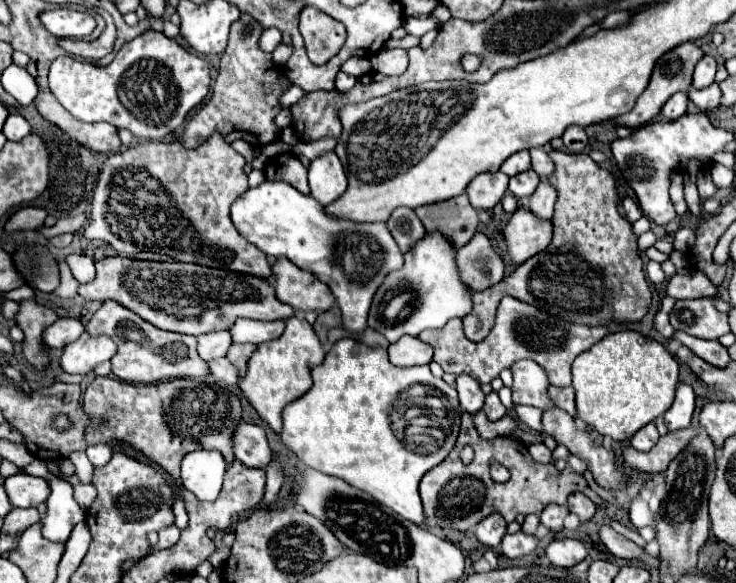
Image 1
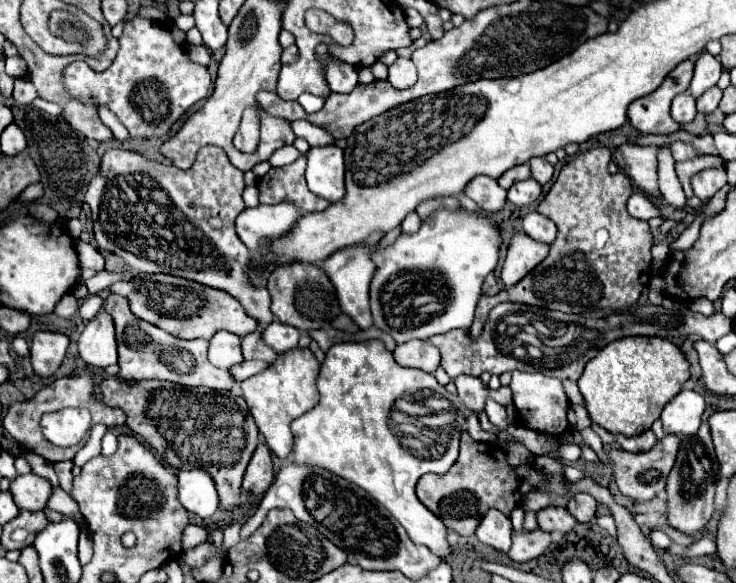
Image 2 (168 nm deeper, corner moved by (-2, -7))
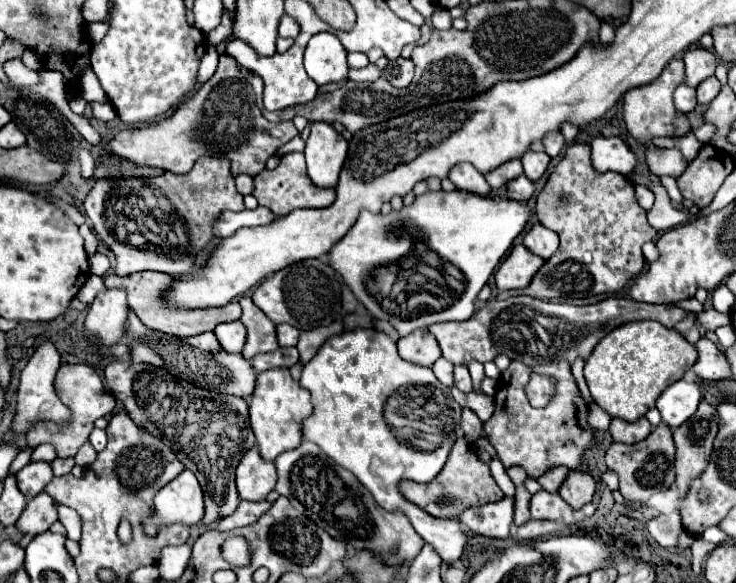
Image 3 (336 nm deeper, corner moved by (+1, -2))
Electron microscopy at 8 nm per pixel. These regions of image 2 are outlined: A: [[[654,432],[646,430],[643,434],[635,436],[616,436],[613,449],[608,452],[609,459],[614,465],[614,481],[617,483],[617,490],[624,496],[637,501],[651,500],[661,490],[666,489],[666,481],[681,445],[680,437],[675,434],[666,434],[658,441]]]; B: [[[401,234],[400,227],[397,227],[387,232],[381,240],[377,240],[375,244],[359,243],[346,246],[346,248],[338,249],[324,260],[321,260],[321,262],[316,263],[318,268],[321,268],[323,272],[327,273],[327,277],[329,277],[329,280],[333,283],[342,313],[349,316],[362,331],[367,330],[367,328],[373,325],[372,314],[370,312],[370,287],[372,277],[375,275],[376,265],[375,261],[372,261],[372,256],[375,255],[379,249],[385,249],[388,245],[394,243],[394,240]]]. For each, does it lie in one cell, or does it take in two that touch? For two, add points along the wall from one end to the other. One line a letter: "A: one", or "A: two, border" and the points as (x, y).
A: two, border (658, 441), (648, 450), (638, 453), (627, 451), (616, 445)
B: one

